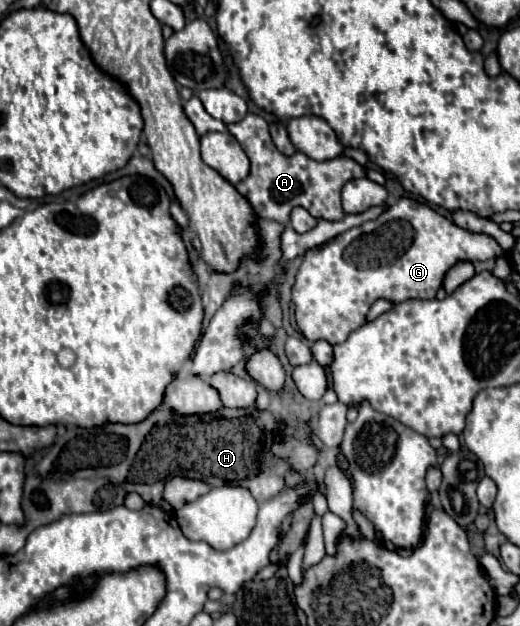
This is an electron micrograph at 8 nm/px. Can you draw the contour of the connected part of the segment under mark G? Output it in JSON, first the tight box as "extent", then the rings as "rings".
{"extent":[293,197,503,345],"rings":[[[401,197],[391,203],[389,209],[375,221],[367,221],[361,227],[347,229],[339,237],[305,253],[293,285],[297,327],[311,343],[321,339],[329,345],[343,343],[351,335],[351,331],[367,323],[369,307],[377,299],[387,299],[391,303],[401,303],[407,299],[435,299],[437,289],[441,287],[443,277],[451,265],[455,265],[457,261],[487,261],[501,255],[503,249],[491,235],[467,231],[435,209],[427,207],[425,203],[411,197]]]}

